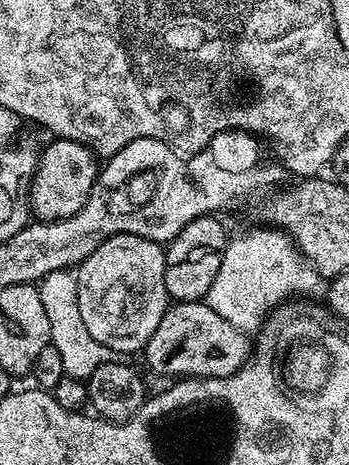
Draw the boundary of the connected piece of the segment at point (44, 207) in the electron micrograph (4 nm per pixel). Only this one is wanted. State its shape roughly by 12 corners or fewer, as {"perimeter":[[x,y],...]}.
{"perimeter":[[76,140],[50,141],[31,179],[36,221],[86,206],[100,161]]}

